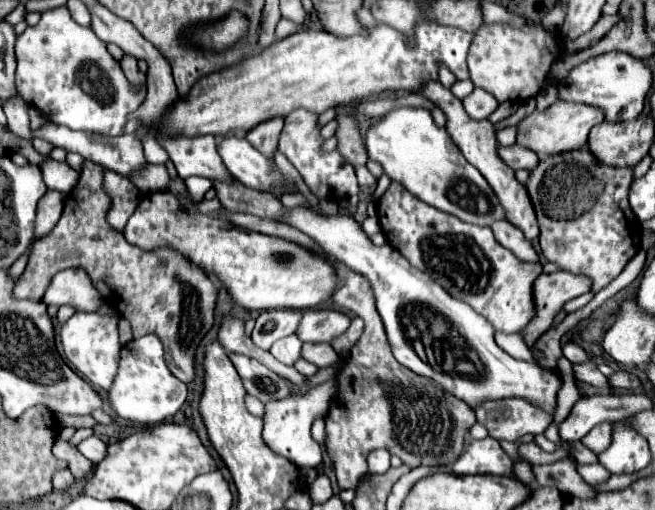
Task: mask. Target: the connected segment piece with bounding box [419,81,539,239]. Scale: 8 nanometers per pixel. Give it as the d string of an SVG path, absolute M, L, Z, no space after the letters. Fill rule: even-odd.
M429 81L429 83L425 83L425 85L419 89L419 93L421 93L425 99L433 101L433 103L445 113L445 117L447 117L447 125L445 125L447 133L453 137L453 141L457 143L457 147L463 151L465 159L467 159L471 165L475 165L475 167L481 171L481 175L489 181L489 185L493 187L493 191L497 193L501 205L503 205L505 211L507 211L507 221L513 223L515 227L519 227L519 229L527 235L527 239L535 239L535 237L539 235L539 223L537 223L535 209L533 209L533 205L531 205L531 197L529 197L525 185L521 185L521 183L515 179L513 169L507 167L507 165L503 165L503 159L501 159L499 153L497 153L499 143L497 143L497 137L495 137L495 127L493 127L493 123L491 123L491 121L475 121L475 119L471 119L471 117L465 113L461 101L459 101L449 89L443 89L443 85L441 85L439 81Z

